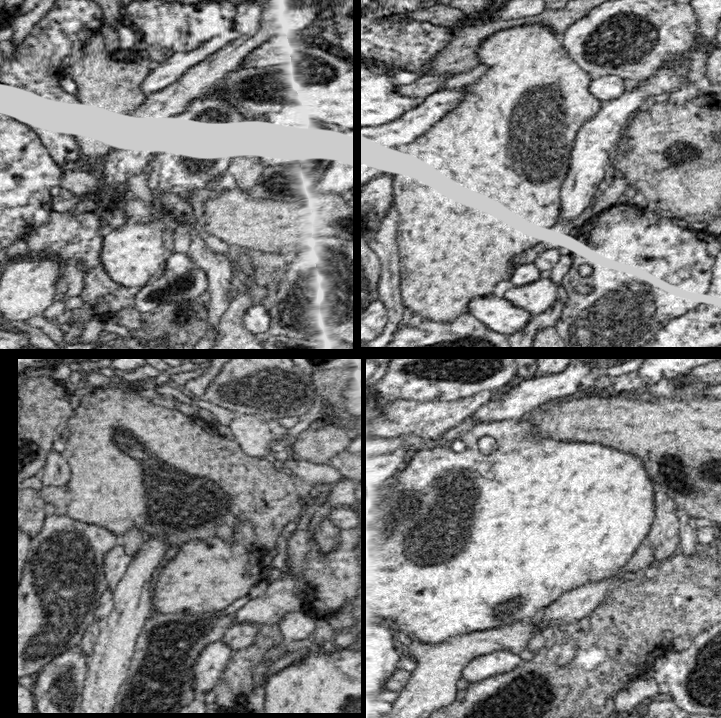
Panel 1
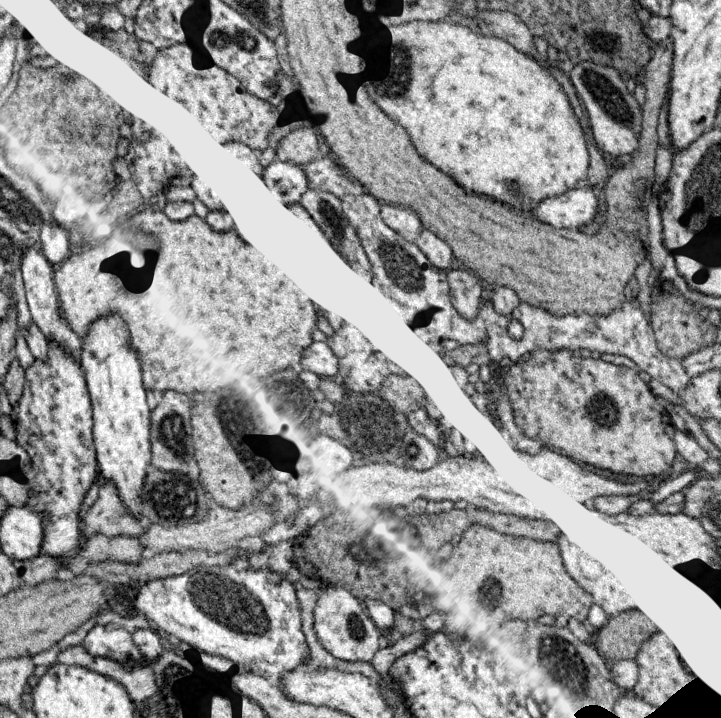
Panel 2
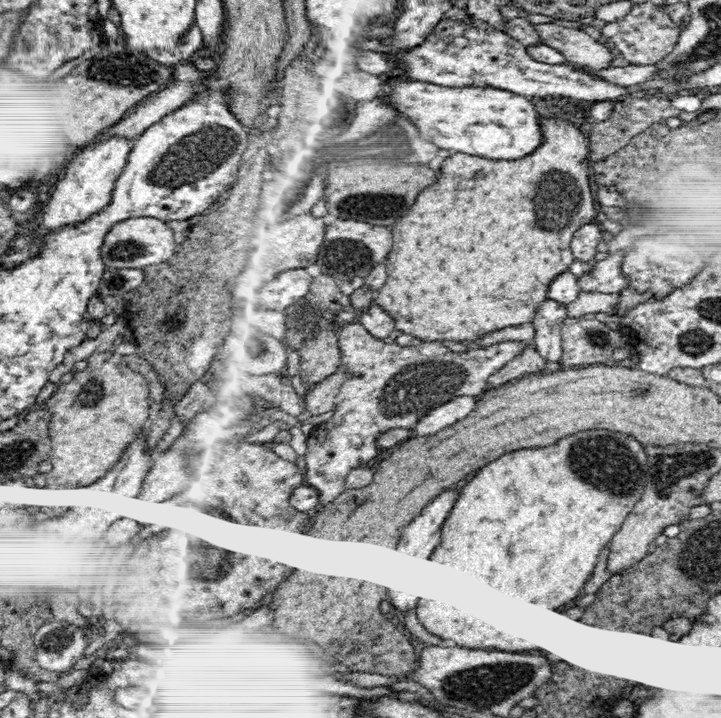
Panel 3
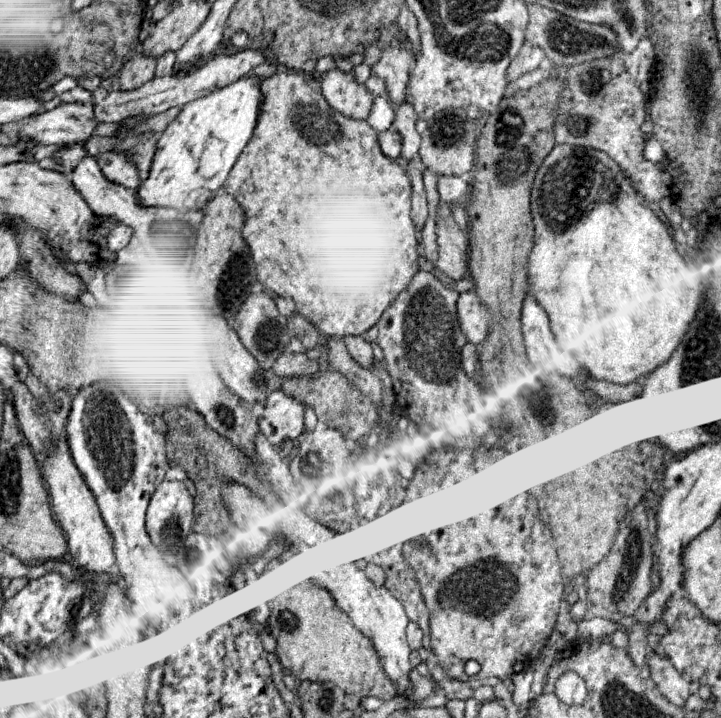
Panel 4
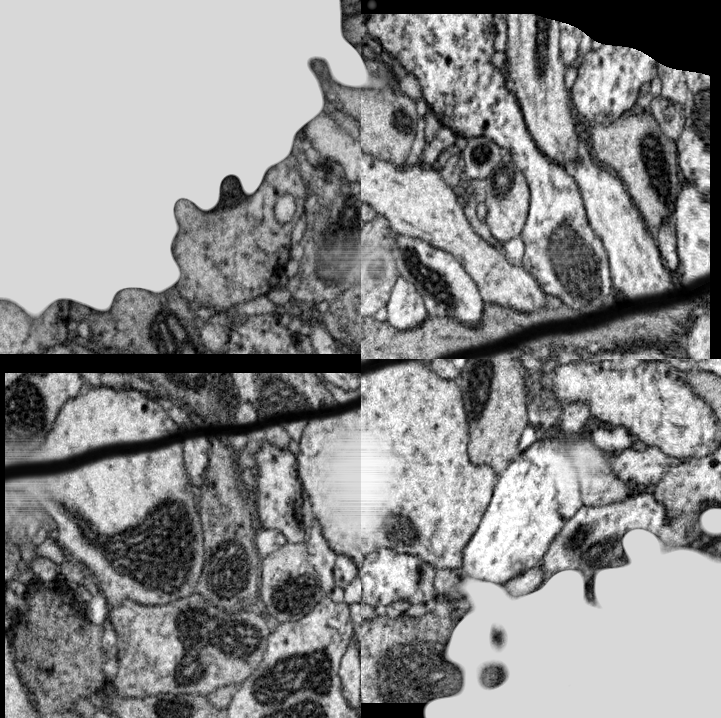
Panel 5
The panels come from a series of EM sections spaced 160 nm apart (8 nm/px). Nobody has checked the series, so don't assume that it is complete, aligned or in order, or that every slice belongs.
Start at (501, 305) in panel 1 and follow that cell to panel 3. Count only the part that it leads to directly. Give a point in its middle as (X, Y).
(547, 341)

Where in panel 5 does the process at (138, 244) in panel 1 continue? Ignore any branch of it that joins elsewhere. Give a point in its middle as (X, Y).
(506, 197)

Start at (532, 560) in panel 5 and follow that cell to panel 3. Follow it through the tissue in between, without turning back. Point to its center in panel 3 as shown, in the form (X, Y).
(491, 123)

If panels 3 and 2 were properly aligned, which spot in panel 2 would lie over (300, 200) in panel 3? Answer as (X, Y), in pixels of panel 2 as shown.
(260, 485)

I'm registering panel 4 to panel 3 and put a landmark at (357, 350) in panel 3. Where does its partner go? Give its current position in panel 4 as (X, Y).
(364, 369)

